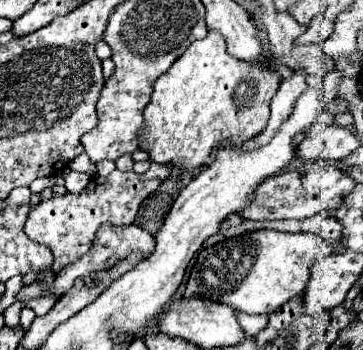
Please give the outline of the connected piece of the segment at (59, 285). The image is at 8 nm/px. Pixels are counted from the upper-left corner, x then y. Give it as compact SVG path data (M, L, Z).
M104 223L104 225L100 225L100 229L96 231L96 237L94 237L94 241L92 241L90 253L86 253L86 257L82 257L80 261L76 261L74 265L68 265L62 273L58 273L58 275L54 277L54 285L52 285L50 289L44 289L44 283L32 283L32 285L20 289L18 299L20 299L20 301L26 301L26 299L30 299L30 297L44 297L44 295L58 295L58 297L60 297L60 295L64 295L64 293L74 285L74 279L76 279L76 277L82 277L88 285L94 285L94 279L90 277L90 273L108 269L108 265L118 263L122 257L130 255L132 251L142 251L142 253L148 253L148 255L150 255L150 253L154 251L154 245L156 245L154 237L152 237L148 231L140 229L138 225L120 225L120 227L116 227L116 225Z

